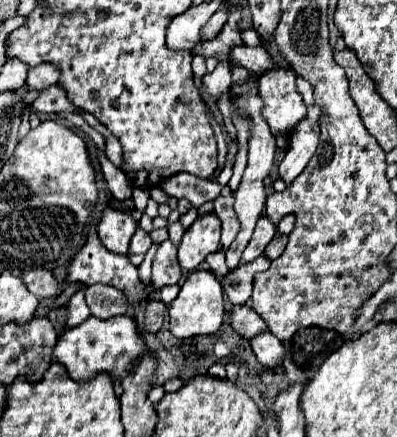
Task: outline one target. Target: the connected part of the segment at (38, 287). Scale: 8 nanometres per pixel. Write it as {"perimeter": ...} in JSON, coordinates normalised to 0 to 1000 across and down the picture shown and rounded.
{"perimeter":[[[68,618],[68,622],[58,622],[58,645],[63,645],[68,664],[98,682],[144,677],[154,664],[149,645],[134,636],[134,627],[123,618]]]}

